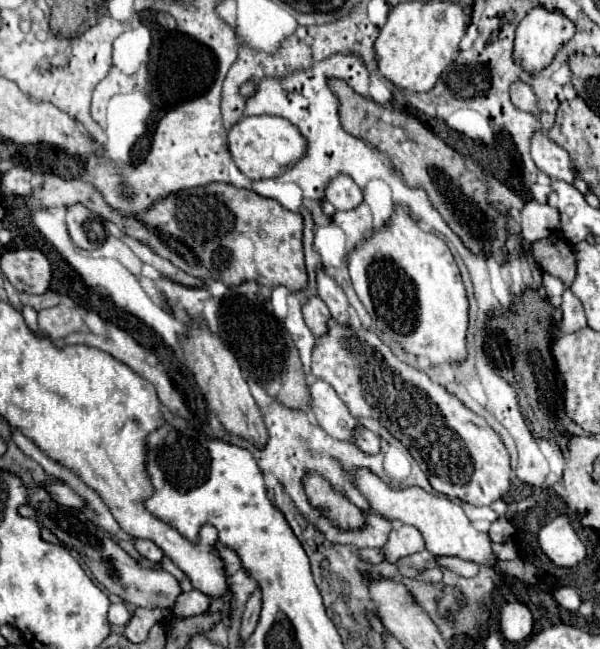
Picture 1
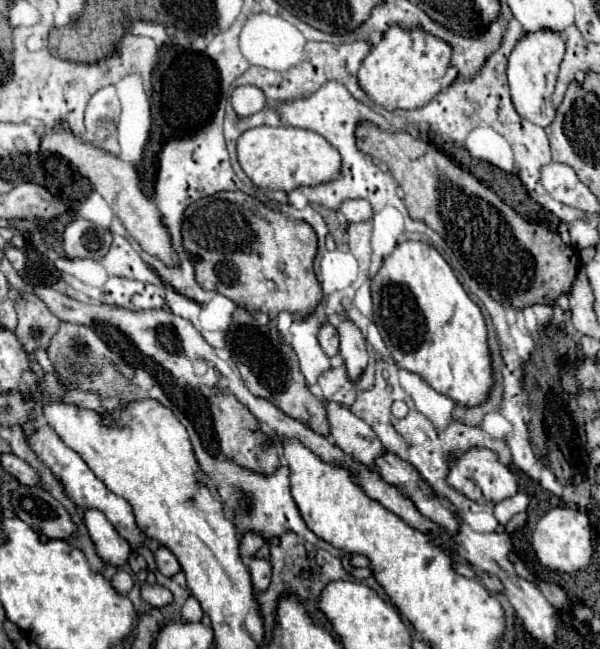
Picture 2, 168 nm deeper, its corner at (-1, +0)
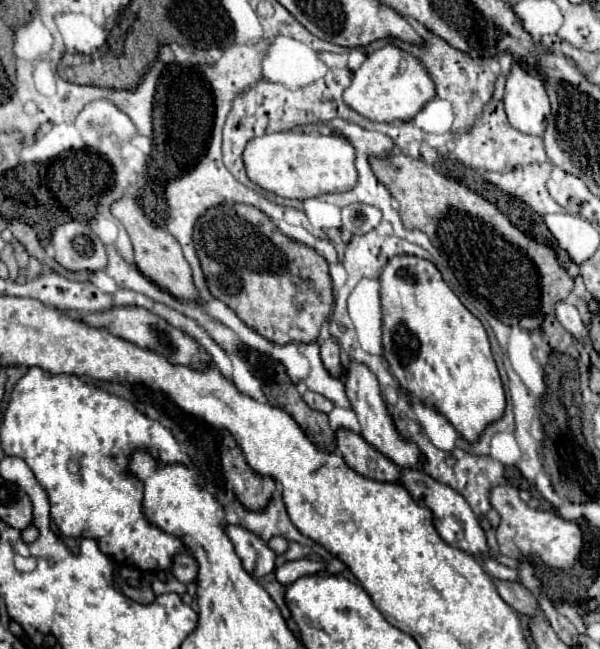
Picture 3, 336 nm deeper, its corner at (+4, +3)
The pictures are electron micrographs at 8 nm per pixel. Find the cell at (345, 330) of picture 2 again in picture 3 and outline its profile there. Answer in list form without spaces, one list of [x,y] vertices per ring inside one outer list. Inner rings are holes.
[[[350,364],[346,366],[346,376],[344,376],[344,386],[346,386],[346,394],[350,398],[350,404],[352,404],[352,410],[356,412],[358,416],[358,422],[360,422],[360,434],[362,438],[374,446],[380,454],[384,454],[388,460],[392,460],[398,468],[420,468],[424,464],[424,454],[420,452],[420,448],[402,438],[400,432],[396,430],[394,426],[394,420],[386,408],[386,402],[382,400],[382,394],[380,394],[380,388],[378,388],[378,380],[376,376],[370,372],[370,368],[366,368],[364,364]]]

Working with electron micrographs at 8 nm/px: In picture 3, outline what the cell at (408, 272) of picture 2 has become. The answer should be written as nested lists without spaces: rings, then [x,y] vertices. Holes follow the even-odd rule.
[[[396,256],[390,260],[390,264],[386,264],[384,272],[380,274],[380,300],[384,322],[384,358],[388,360],[392,376],[400,382],[402,390],[408,392],[412,402],[436,408],[464,440],[478,442],[484,428],[498,422],[506,410],[502,380],[482,322],[462,306],[458,296],[442,280],[438,268],[432,262],[416,256]]]

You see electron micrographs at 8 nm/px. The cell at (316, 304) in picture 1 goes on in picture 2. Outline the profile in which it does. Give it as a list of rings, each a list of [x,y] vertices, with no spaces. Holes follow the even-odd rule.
[[[329,321],[323,323],[323,327],[321,327],[321,331],[319,331],[317,337],[319,337],[321,349],[323,349],[329,357],[335,357],[335,355],[339,353],[339,337],[337,337],[337,329],[335,329]]]

